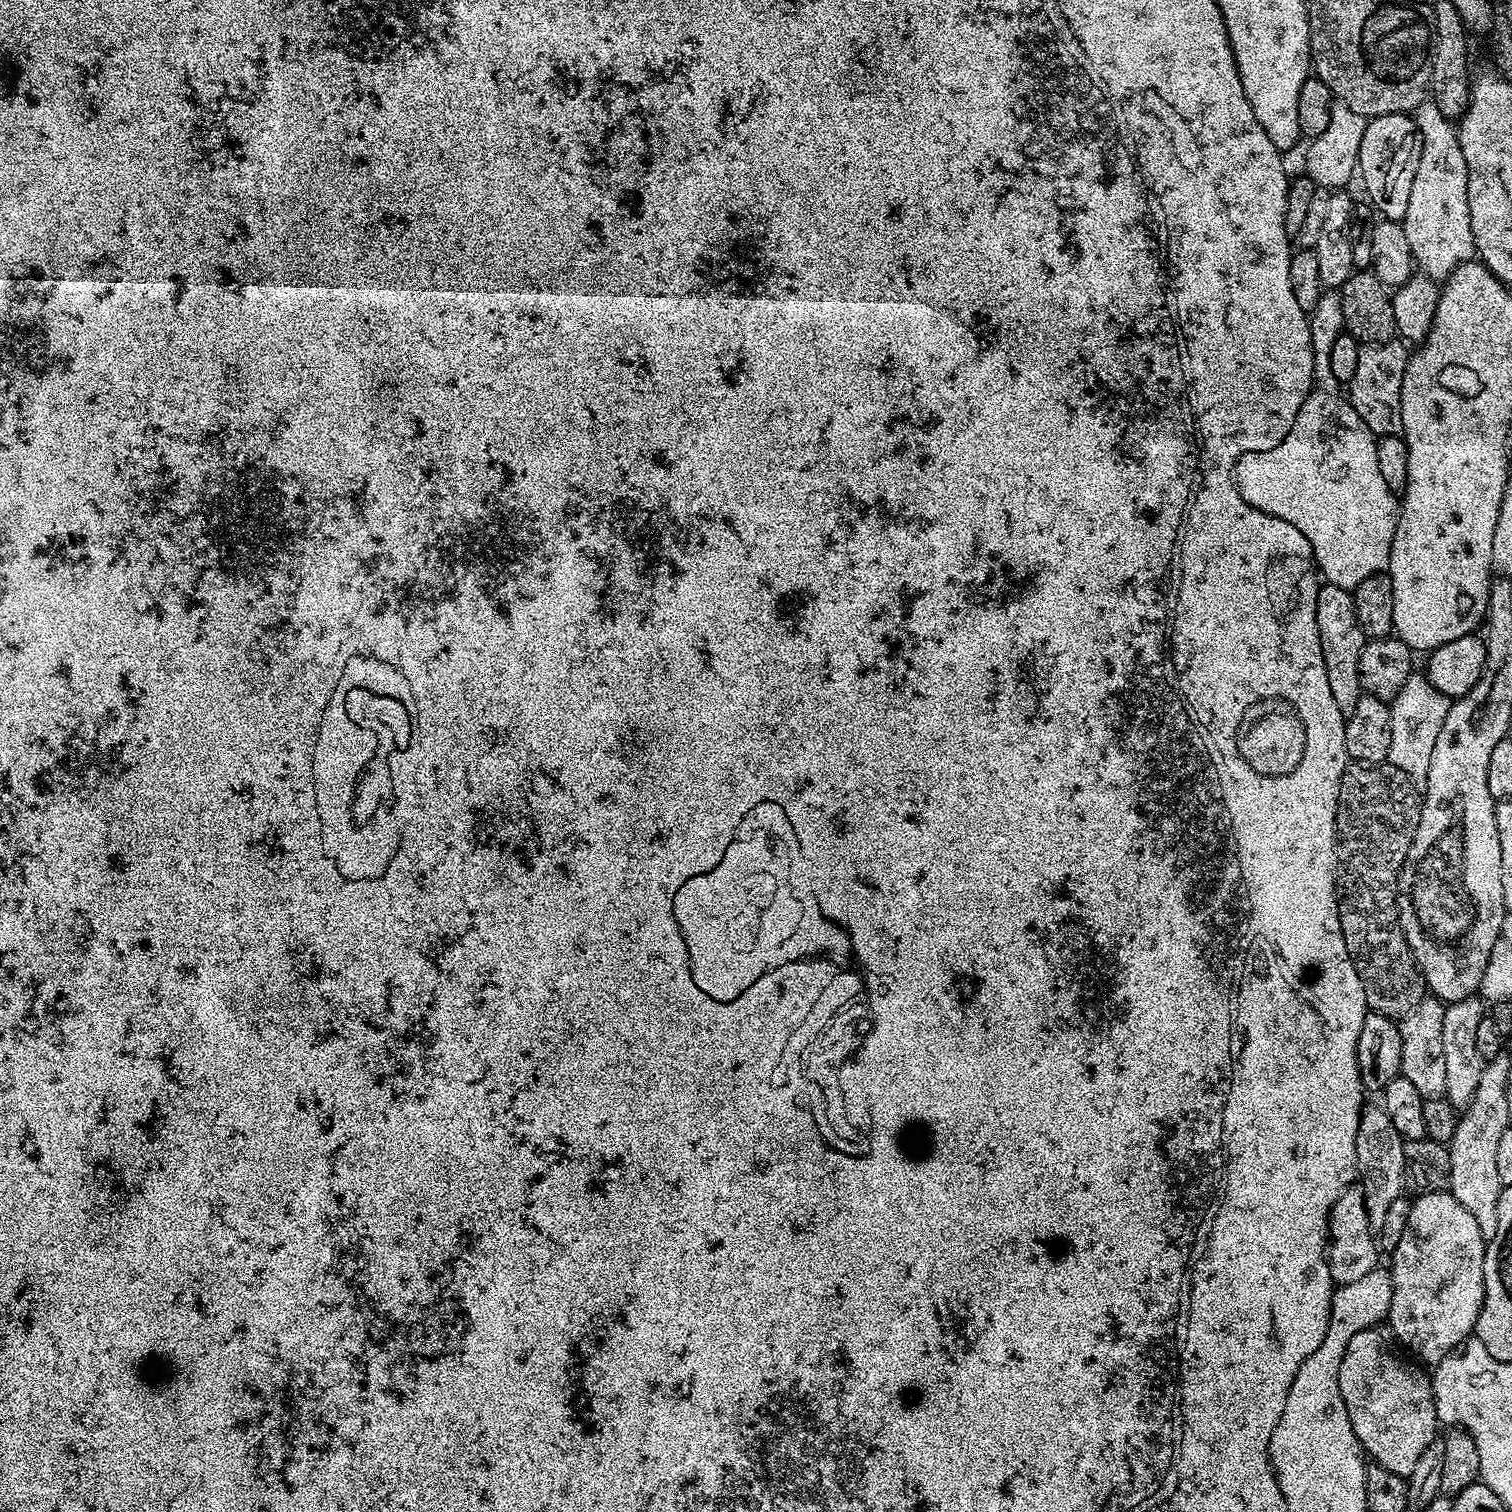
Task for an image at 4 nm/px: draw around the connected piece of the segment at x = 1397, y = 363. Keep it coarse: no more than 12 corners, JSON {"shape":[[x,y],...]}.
{"shape":[[1398,338],[1361,345],[1348,397],[1376,437],[1403,433]]}

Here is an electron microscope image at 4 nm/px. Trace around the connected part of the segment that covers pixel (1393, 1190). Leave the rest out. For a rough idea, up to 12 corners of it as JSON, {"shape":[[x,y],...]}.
{"shape":[[1365,1105],[1355,1139],[1368,1221],[1380,1229],[1403,1193],[1403,1137]]}

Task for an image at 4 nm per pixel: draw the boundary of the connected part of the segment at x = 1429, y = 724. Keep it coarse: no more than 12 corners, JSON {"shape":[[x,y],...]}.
{"shape":[[1414,674],[1391,701],[1387,763],[1418,788],[1453,701]]}

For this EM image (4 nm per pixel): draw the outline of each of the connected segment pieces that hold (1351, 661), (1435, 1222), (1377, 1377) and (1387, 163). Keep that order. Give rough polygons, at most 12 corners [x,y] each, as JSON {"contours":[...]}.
{"contours":[[[1321,583],[1318,638],[1330,694],[1347,714],[1362,695],[1366,643],[1352,592]],[[1451,1191],[1411,1201],[1386,1324],[1435,1366],[1473,1335],[1486,1238]],[[1380,1326],[1338,1390],[1361,1449],[1408,1478],[1438,1421],[1429,1373]],[[1407,112],[1371,117],[1358,176],[1383,219],[1403,221],[1422,138]]]}

